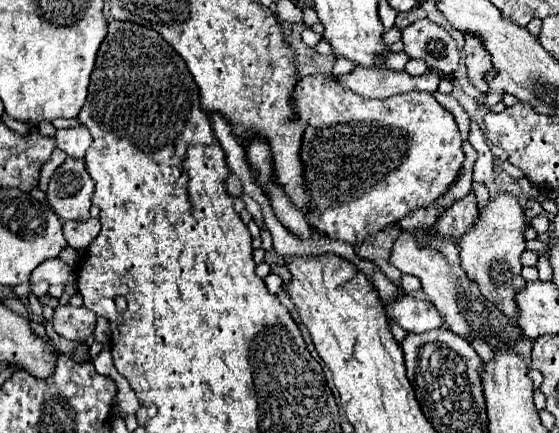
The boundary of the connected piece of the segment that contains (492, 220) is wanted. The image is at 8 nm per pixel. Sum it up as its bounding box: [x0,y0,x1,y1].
[460,194,526,324]

